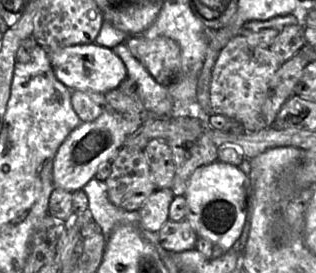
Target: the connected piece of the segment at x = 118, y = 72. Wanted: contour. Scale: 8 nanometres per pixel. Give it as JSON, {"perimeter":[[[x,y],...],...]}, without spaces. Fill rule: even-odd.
{"perimeter":[[[96,43],[46,49],[56,78],[71,90],[104,95],[110,90],[117,89],[128,78],[126,66],[120,57],[112,49]]]}

